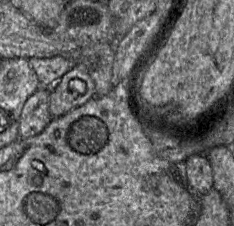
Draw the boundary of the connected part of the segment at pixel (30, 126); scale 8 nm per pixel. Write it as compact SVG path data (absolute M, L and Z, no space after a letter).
M41 86L24 103L19 119L19 137L28 138L37 135L51 121L50 88Z

